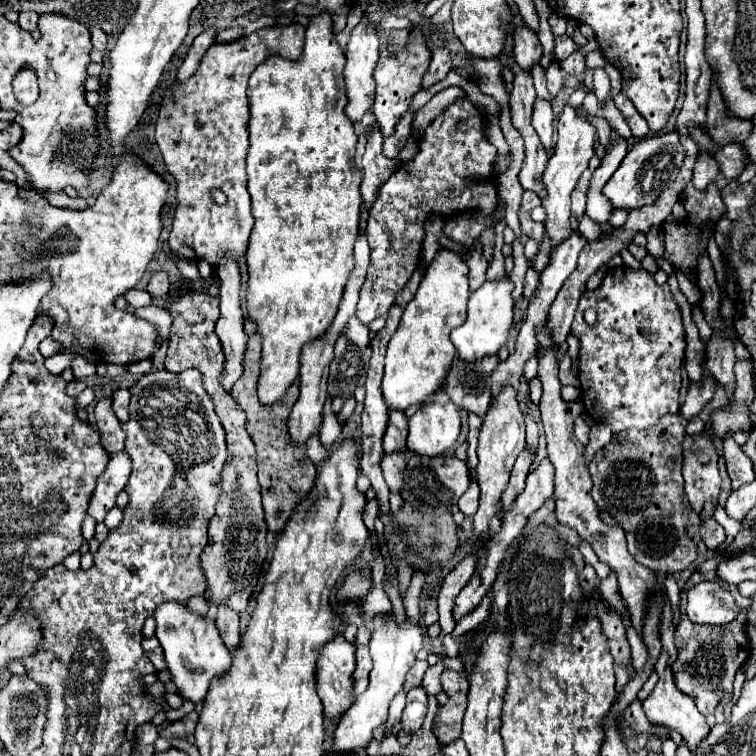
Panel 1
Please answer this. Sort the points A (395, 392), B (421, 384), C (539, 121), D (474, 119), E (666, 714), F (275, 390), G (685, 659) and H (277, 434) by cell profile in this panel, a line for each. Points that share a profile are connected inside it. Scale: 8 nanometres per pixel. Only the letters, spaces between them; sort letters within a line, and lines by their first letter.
A B
C
D
E
F
G
H

